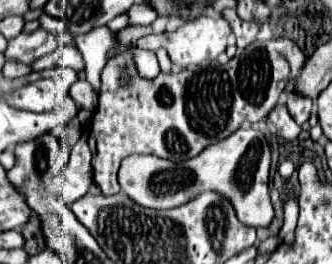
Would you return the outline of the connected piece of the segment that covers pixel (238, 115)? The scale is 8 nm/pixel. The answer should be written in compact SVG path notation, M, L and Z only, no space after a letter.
M271 39L271 41L255 41L243 53L235 55L227 65L209 65L207 69L185 69L181 73L161 73L155 79L143 79L137 75L137 71L131 67L133 63L127 65L127 73L133 77L131 87L123 87L119 83L121 77L121 67L123 59L111 59L105 69L101 71L101 89L99 89L99 107L93 115L91 121L91 141L95 143L95 153L93 153L93 181L101 187L103 195L115 195L119 193L119 183L117 183L117 169L119 163L133 155L133 153L143 153L143 155L155 155L161 159L171 159L171 161L183 161L197 157L213 139L213 143L229 137L235 133L241 125L245 123L257 123L267 117L267 113L275 107L279 101L281 91L291 83L295 77L299 77L301 69L305 63L303 51L297 47L297 43L289 39Z

